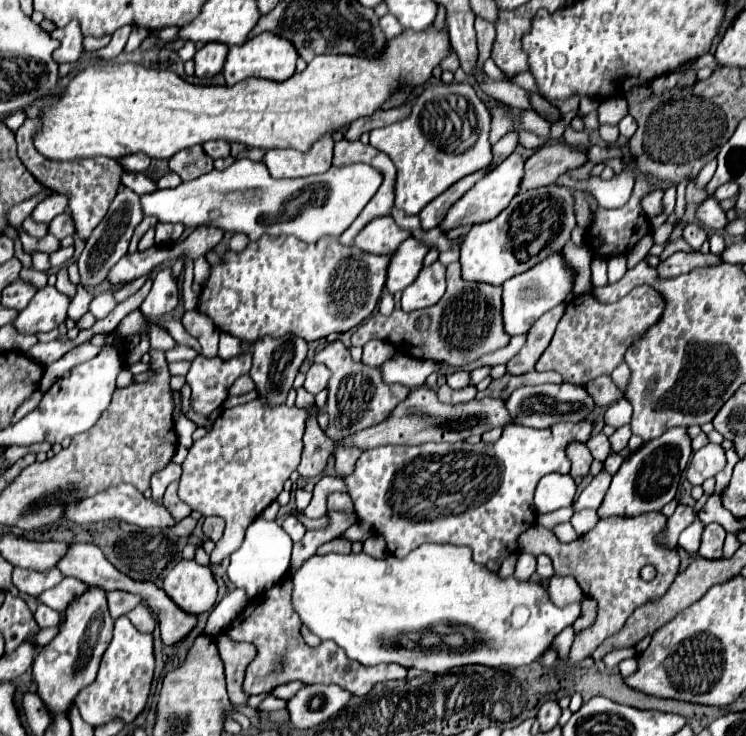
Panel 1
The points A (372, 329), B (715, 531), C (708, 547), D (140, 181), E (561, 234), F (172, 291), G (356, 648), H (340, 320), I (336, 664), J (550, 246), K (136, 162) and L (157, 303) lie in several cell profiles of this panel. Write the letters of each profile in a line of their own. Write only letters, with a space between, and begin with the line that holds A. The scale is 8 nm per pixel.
A
B C
D
E J
F L
G
H
I
K

